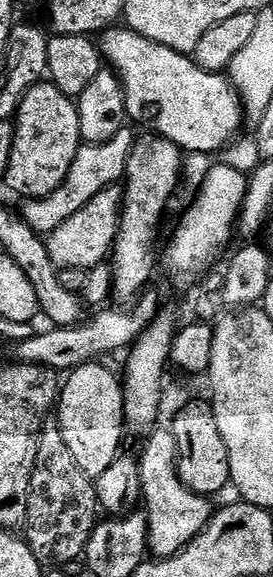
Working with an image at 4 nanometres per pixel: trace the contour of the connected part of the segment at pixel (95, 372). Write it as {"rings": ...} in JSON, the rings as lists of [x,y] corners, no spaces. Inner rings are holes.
{"rings":[[[92,362],[74,369],[66,378],[61,388],[61,395],[57,401],[57,419],[61,430],[65,434],[65,446],[77,458],[77,466],[85,470],[85,474],[97,478],[113,466],[113,462],[121,455],[119,447],[123,444],[123,432],[125,433],[125,421],[123,419],[123,385],[120,377],[115,376],[107,368],[102,368],[102,363]]]}

